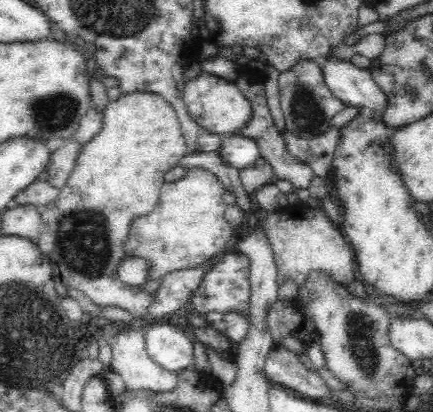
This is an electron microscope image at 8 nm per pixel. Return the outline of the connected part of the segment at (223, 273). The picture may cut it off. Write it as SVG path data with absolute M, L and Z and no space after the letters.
M226 253L224 257L214 264L212 270L204 274L202 283L196 287L191 297L192 305L196 307L195 313L204 316L209 312L220 314L238 311L247 319L250 319L249 297L251 283L249 282L250 260L247 255L238 253Z

